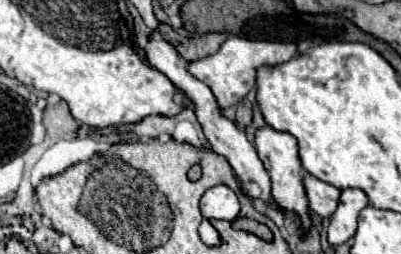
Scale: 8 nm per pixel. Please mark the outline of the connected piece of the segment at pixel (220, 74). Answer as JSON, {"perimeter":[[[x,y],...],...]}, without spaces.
{"perimeter":[[[228,36],[220,50],[196,62],[188,62],[188,72],[210,86],[218,106],[224,110],[238,104],[256,84],[256,70],[260,66],[278,66],[288,62],[296,54],[296,44],[292,42],[268,42],[268,40],[246,40],[240,36]]]}

